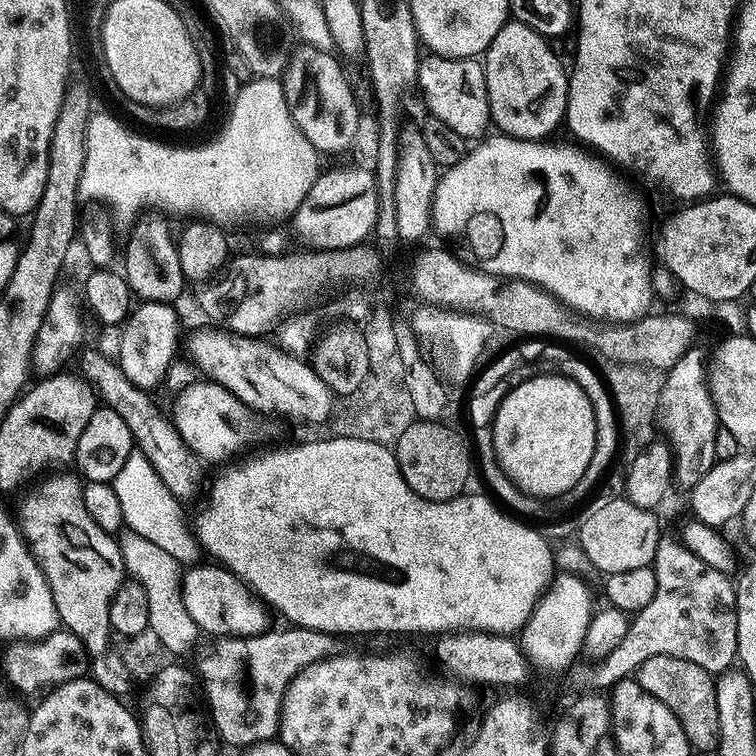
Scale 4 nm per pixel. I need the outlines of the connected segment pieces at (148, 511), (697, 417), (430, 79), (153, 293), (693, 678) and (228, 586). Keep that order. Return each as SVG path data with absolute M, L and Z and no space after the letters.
M134 450L128 456L125 465L115 475L114 480L111 481L111 485L118 496L118 502L121 503L127 529L159 546L179 565L192 566L199 561L198 554L201 555L202 550L199 541L189 527L187 530L186 524L180 516L179 504L181 503L166 489L165 483L162 482L145 454Z
M693 346L682 354L673 368L667 369L665 380L662 380L662 424L668 427L667 437L674 451L674 480L677 485L691 486L712 469L717 459L715 456L715 438L721 432L720 419L712 401L712 391L708 388L709 357L699 346Z
M428 54L420 61L419 95L424 95L424 104L431 116L446 122L457 134L472 142L490 128L492 115L486 94L486 74L479 59L450 58Z
M145 211L143 213L145 216L129 230L128 241L125 244L123 241L124 265L122 265L122 271L133 293L141 301L157 300L160 304L176 302L176 299L184 292L186 281L182 262L178 262L174 232L168 229L167 222L163 220L165 217L159 211L148 211Z
M658 654L658 658L646 658L646 662L636 668L634 678L638 686L646 690L646 694L654 694L658 702L663 702L665 706L670 706L670 710L674 710L674 718L682 722L682 730L686 730L688 743L697 753L711 753L719 745L717 681L713 673L702 670L702 666L694 666L694 662Z
M215 562L197 563L183 573L180 581L182 602L201 633L209 632L212 638L226 636L256 636L265 631L265 607L249 592L227 568Z

